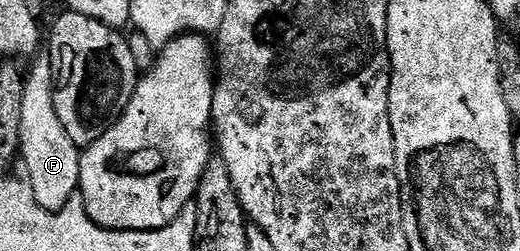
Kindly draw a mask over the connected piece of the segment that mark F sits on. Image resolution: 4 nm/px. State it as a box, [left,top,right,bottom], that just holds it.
[20,53,81,210]

